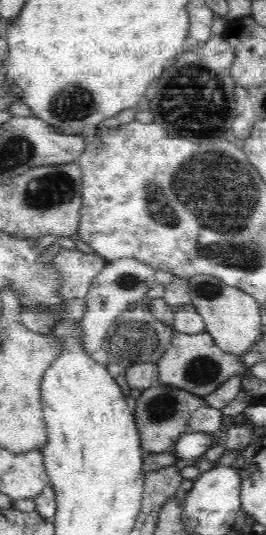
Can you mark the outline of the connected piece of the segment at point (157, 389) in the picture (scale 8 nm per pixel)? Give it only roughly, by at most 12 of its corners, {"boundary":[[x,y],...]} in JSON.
{"boundary":[[173,386],[136,394],[144,452],[173,450],[204,398]]}

